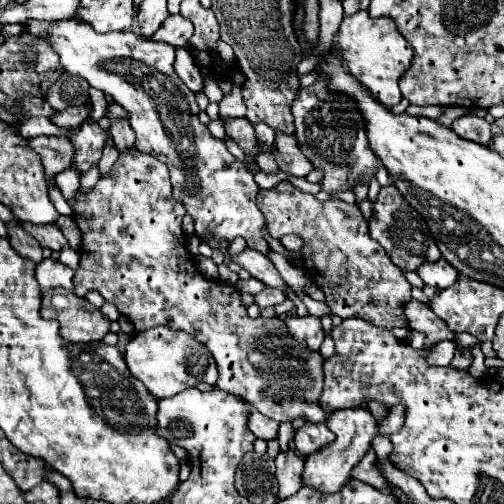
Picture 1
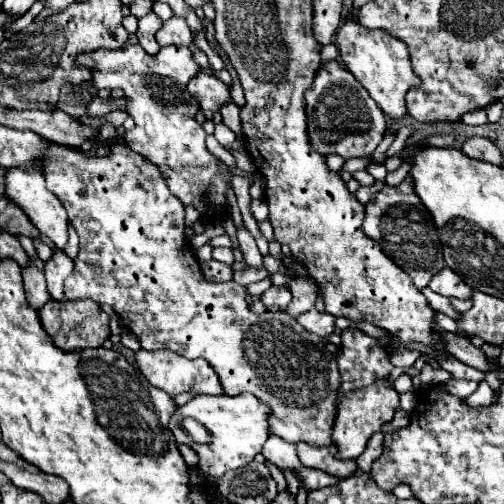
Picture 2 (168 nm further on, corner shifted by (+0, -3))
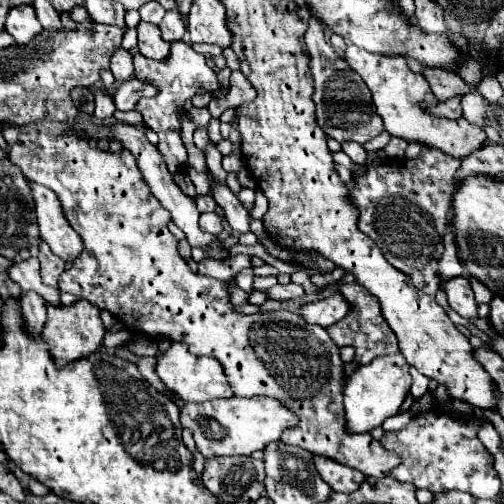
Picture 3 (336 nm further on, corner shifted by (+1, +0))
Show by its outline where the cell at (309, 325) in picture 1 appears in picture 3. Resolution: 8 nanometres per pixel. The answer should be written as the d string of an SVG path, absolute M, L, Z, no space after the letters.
M335 293L333 297L327 299L319 299L315 303L303 305L299 309L301 317L311 323L311 325L321 325L321 327L329 327L337 321L341 321L347 313L349 313L349 303L343 299L343 295Z

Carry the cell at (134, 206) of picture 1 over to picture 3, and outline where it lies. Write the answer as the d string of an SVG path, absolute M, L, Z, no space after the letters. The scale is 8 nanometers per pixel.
M41 119L35 123L15 125L3 123L3 137L9 145L9 161L21 169L21 173L39 185L49 187L61 201L65 219L83 237L85 249L73 261L71 269L59 279L59 291L73 293L87 299L99 309L115 315L131 333L145 335L149 339L171 339L185 341L193 355L211 355L221 361L231 389L237 397L275 397L293 413L299 415L299 425L287 429L281 441L287 445L299 445L313 455L329 457L337 463L361 471L365 477L383 479L395 469L401 459L393 451L387 451L369 433L351 435L343 419L343 363L339 347L333 343L329 333L307 323L301 315L291 311L269 311L263 315L239 315L233 311L229 293L223 281L213 277L201 277L193 273L189 265L177 253L177 239L167 229L171 215L163 211L159 201L151 195L151 189L141 177L135 157L131 151L121 149L119 153L101 151L89 145L69 123Z

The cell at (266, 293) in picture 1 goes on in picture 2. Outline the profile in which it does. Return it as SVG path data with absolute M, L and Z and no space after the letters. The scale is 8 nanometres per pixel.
M270 286L262 296L260 296L264 306L278 306L278 308L286 308L292 300L290 290L280 288L280 286Z

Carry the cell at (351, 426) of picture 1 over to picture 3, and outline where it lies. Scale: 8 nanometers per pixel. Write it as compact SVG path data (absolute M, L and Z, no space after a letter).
M401 353L395 355L379 355L369 365L359 365L345 379L345 417L349 433L367 433L369 429L381 427L387 417L397 415L403 399L407 397L411 387L409 365Z

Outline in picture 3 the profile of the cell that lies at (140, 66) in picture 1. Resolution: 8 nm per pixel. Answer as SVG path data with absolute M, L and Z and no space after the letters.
M175 41L171 45L171 55L167 61L151 61L151 59L145 59L141 53L137 53L133 57L133 61L135 61L135 77L145 83L151 83L159 89L157 97L141 99L135 109L141 111L145 125L149 129L157 131L157 135L159 135L157 149L163 155L169 171L175 173L177 169L181 169L183 163L187 163L187 151L183 147L181 133L179 133L179 129L175 129L175 123L181 119L181 115L177 113L177 107L181 107L187 99L197 95L197 89L206 89L208 92L217 91L220 87L217 73L207 65L205 57L201 53L193 51L193 47L185 41Z

